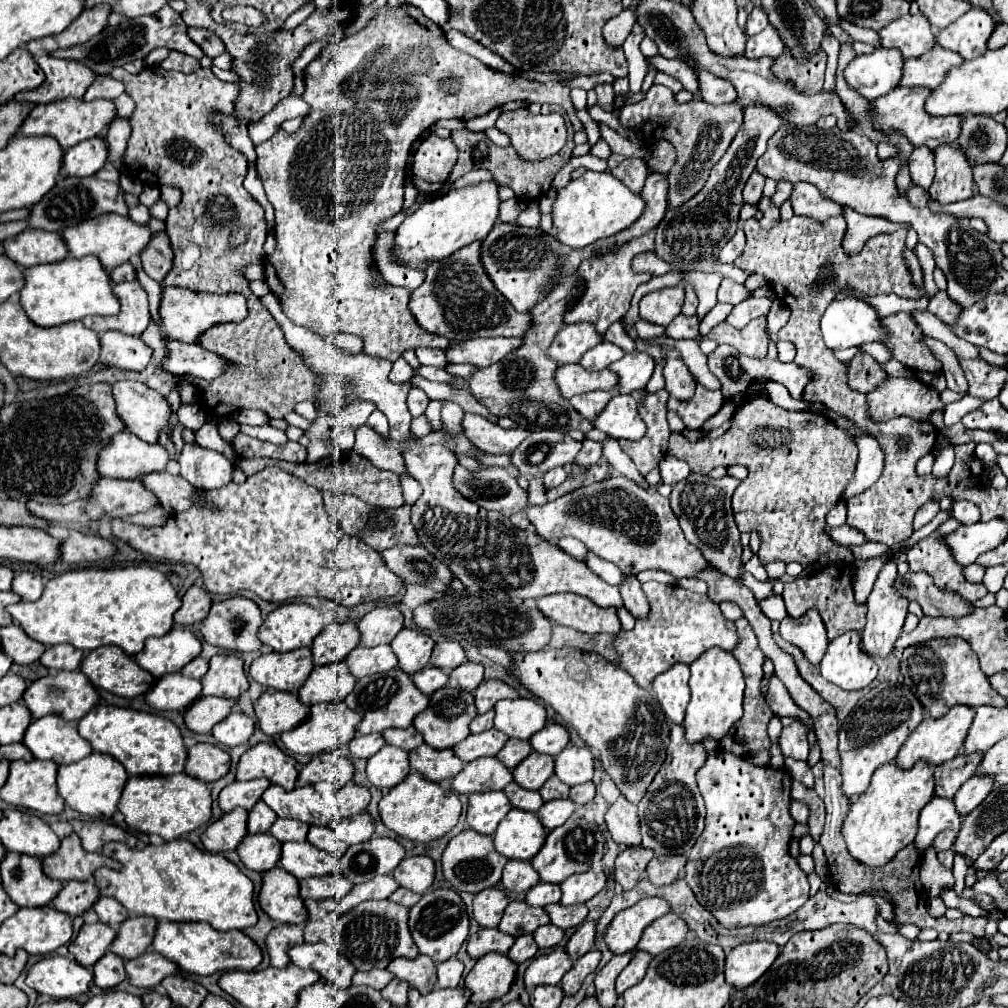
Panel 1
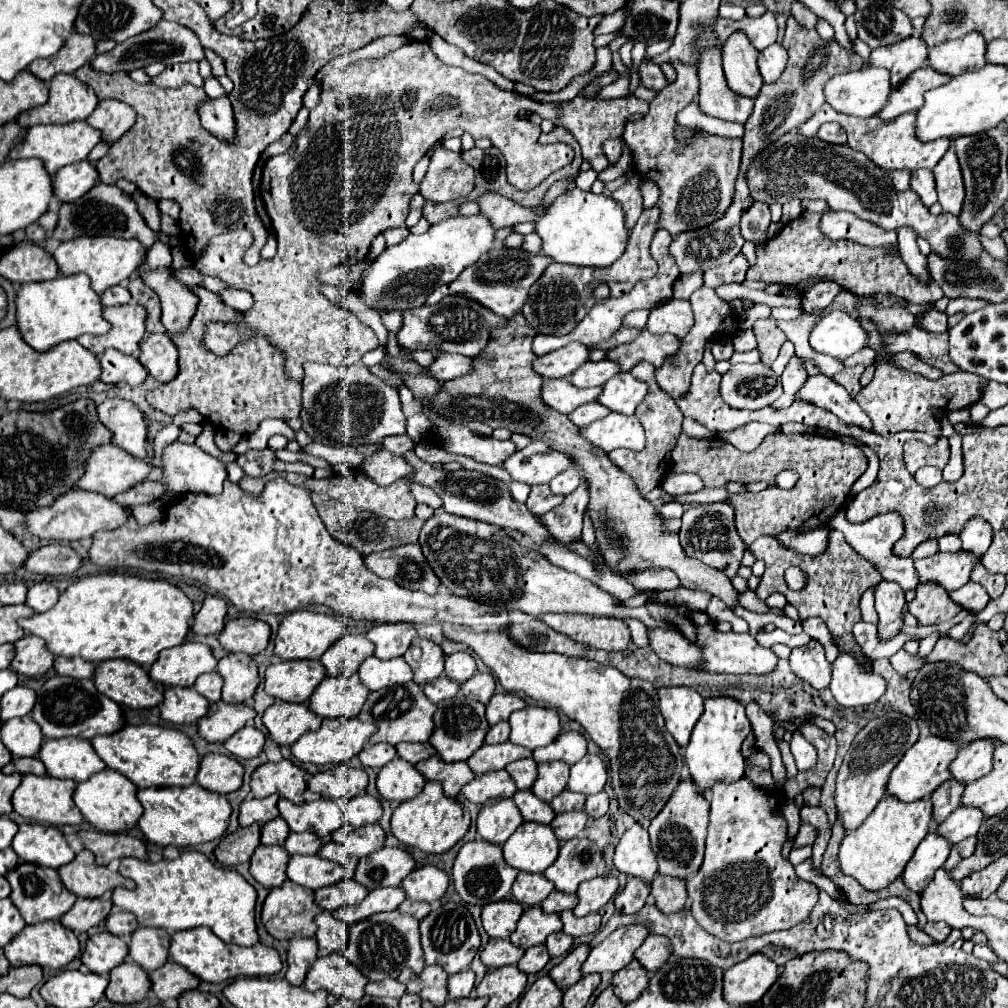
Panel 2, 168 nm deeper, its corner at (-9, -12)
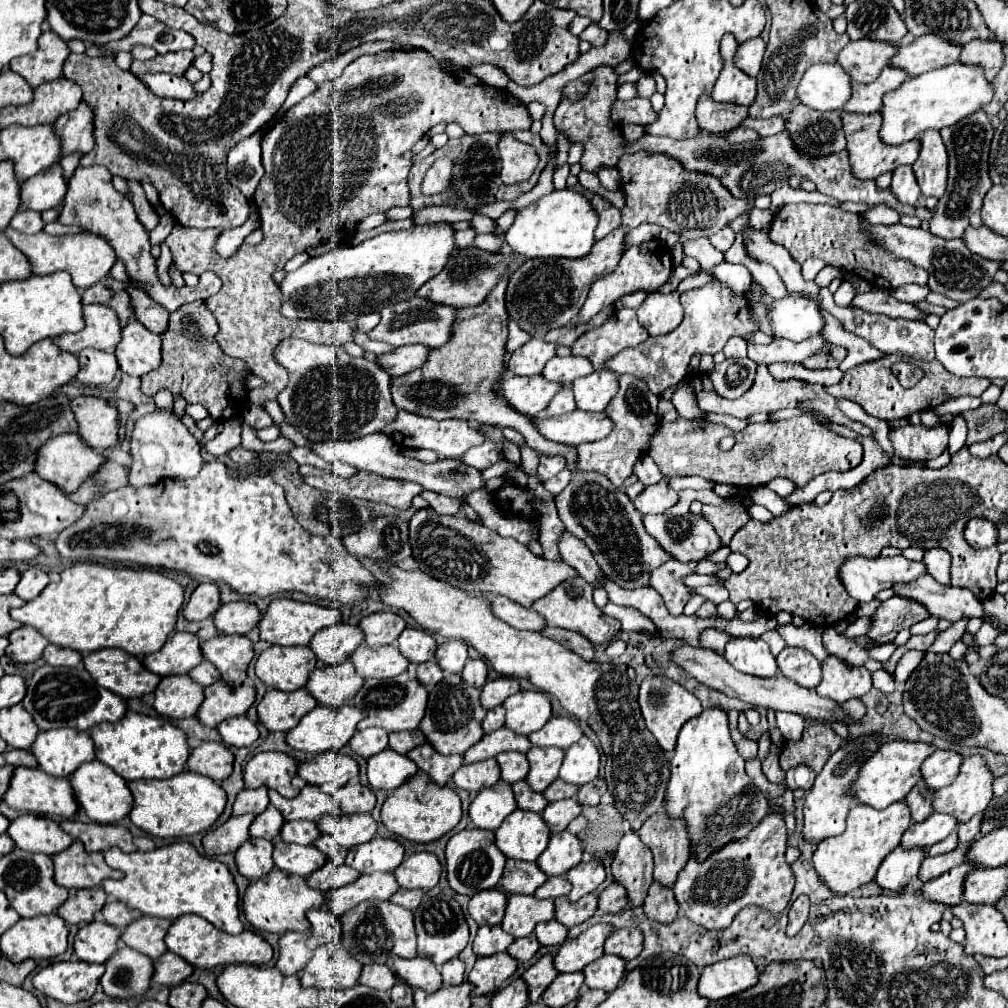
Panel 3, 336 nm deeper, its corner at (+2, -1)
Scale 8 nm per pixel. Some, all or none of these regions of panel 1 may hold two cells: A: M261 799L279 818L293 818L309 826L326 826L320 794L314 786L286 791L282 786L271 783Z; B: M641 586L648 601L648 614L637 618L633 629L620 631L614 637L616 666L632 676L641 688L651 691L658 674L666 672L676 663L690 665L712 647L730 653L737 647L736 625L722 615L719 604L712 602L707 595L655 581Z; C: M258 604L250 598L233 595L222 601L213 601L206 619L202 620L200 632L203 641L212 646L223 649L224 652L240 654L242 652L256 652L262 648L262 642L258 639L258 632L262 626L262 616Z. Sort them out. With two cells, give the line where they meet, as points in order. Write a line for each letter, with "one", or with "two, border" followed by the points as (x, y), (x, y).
A: one
B: one
C: one

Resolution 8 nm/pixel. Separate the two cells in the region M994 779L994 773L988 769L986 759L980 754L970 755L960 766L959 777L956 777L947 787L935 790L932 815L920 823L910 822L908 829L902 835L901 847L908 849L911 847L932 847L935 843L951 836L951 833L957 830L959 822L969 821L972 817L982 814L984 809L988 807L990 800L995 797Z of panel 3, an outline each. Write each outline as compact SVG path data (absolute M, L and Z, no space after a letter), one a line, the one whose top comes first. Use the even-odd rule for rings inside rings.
M980 754L970 755L960 766L959 777L947 787L935 790L934 812L948 813L959 822L982 814L995 797L994 779L986 759Z
M933 812L926 820L910 822L908 829L902 835L901 847L910 849L911 847L932 847L939 843L951 833L957 830L959 821L956 817L948 813Z

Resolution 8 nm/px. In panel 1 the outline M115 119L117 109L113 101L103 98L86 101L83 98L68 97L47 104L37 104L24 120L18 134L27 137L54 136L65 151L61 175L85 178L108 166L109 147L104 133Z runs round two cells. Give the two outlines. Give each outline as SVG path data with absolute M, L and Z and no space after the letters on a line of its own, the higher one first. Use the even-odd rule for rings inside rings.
M68 97L47 104L37 104L24 120L18 134L27 137L54 136L65 151L83 142L83 140L103 135L107 131L107 127L115 119L117 119L117 109L113 101L103 98L86 101L83 98Z
M105 135L94 136L65 150L61 175L85 178L108 166L109 147Z

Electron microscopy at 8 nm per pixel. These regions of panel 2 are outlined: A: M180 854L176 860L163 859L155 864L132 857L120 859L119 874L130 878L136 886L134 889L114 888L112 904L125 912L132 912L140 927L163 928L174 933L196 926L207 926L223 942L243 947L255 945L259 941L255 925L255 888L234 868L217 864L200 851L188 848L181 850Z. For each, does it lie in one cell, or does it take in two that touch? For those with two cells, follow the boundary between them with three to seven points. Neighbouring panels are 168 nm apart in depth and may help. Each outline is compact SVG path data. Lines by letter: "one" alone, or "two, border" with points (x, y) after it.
A: one

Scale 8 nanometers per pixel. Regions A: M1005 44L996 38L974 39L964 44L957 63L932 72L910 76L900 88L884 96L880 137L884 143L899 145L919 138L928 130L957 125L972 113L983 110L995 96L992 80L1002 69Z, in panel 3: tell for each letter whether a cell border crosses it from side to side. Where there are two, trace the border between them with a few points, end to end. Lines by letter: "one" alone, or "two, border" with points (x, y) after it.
A: two, border (958, 60), (966, 63), (980, 64), (986, 76), (991, 80)

